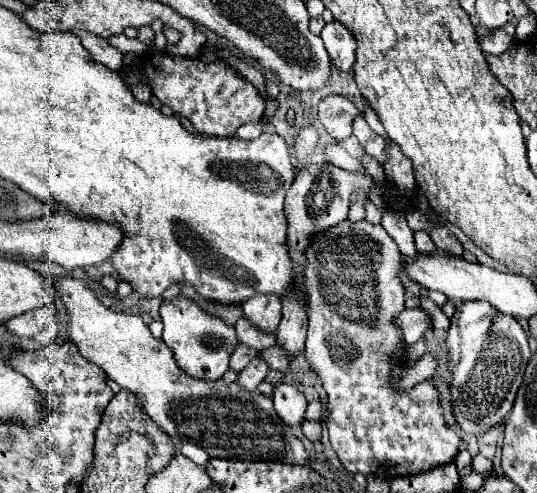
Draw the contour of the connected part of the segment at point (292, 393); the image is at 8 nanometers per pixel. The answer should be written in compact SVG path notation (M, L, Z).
M279 383L273 391L273 403L275 403L275 411L281 417L281 421L289 427L297 427L303 423L305 419L305 409L307 409L307 401L303 397L303 393L289 383Z

